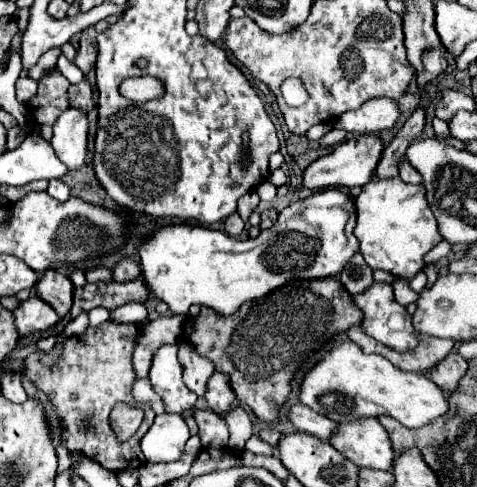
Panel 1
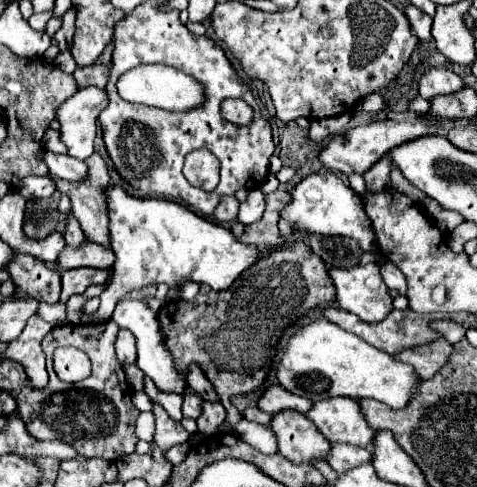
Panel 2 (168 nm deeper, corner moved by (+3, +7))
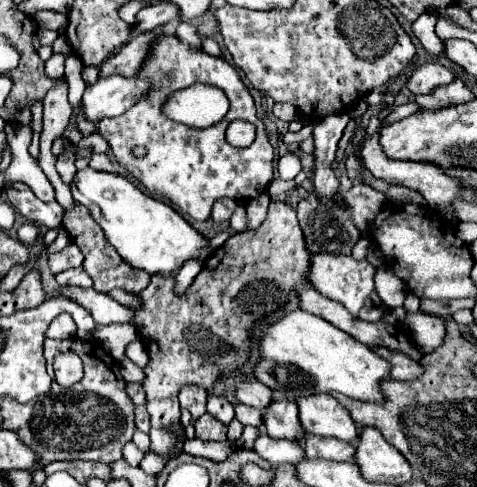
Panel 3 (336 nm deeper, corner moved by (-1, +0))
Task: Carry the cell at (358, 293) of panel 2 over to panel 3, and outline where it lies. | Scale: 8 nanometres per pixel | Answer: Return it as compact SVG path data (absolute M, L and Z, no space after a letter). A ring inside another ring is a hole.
M312 254L312 268L308 272L308 280L320 294L344 304L344 308L356 318L366 322L378 322L384 318L388 308L376 296L374 274L376 268L366 260L358 262L352 256L340 256L340 254L318 254L318 256Z

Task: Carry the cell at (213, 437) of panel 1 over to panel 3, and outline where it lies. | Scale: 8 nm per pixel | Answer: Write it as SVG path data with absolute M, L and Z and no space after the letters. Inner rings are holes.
M186 386L180 392L180 406L188 408L192 414L192 422L206 412L206 390L198 386Z

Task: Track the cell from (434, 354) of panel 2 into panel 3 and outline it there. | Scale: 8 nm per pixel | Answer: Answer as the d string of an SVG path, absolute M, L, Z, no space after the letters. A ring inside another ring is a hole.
M372 348L374 352L378 352L382 358L386 358L392 364L392 378L394 380L418 380L424 374L424 366L420 364L420 360L412 360L410 356L406 356L404 352L394 352L388 348Z

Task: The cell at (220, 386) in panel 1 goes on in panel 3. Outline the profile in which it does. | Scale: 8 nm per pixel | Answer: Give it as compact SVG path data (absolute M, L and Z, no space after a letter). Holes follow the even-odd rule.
M204 414L196 420L196 438L200 440L226 440L226 426L220 424L212 414Z

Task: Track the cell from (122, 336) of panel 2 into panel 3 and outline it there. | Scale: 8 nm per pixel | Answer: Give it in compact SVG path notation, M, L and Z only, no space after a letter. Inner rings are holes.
M110 324L96 330L96 340L100 340L102 348L114 356L118 362L126 358L126 346L138 338L138 332L132 324Z

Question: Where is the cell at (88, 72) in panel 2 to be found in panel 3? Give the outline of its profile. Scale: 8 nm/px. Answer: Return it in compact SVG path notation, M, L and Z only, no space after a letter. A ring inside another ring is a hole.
M144 32L144 34L136 36L136 38L132 38L128 44L124 44L124 48L120 48L120 52L110 56L100 66L100 78L114 76L114 74L134 76L140 70L140 64L144 62L152 40L154 40L152 32Z

